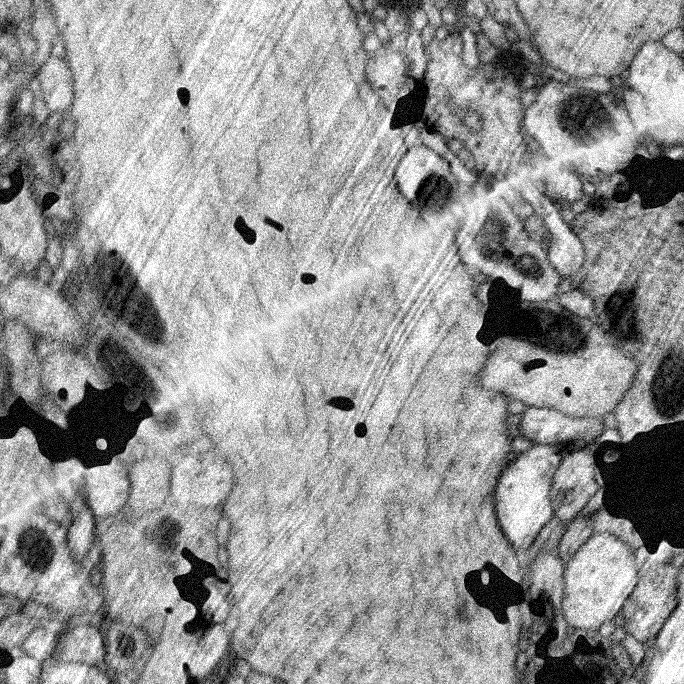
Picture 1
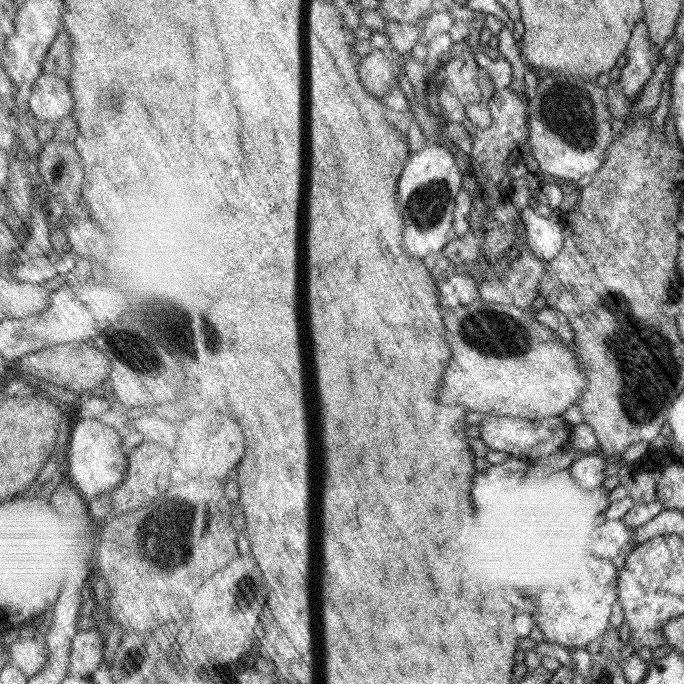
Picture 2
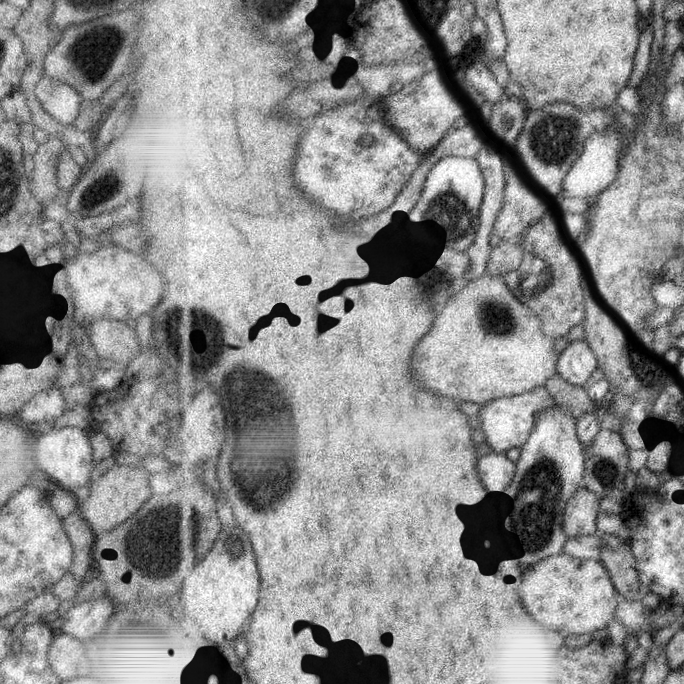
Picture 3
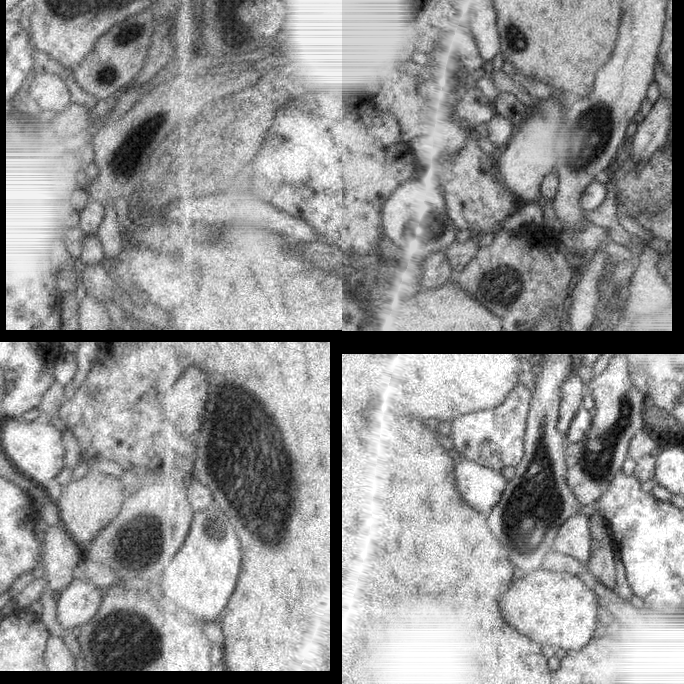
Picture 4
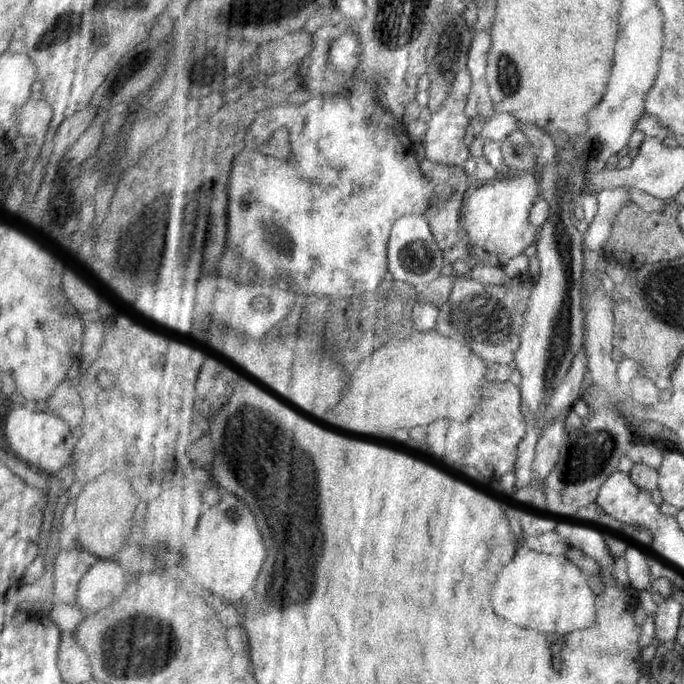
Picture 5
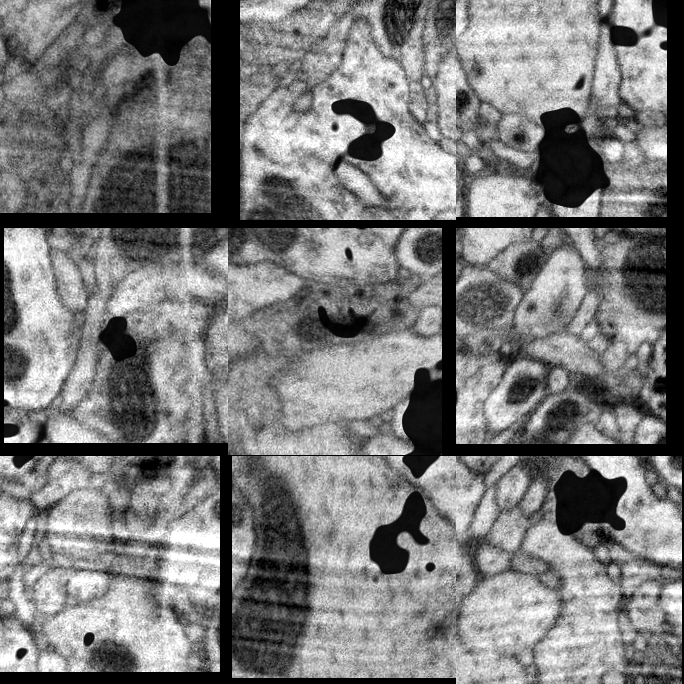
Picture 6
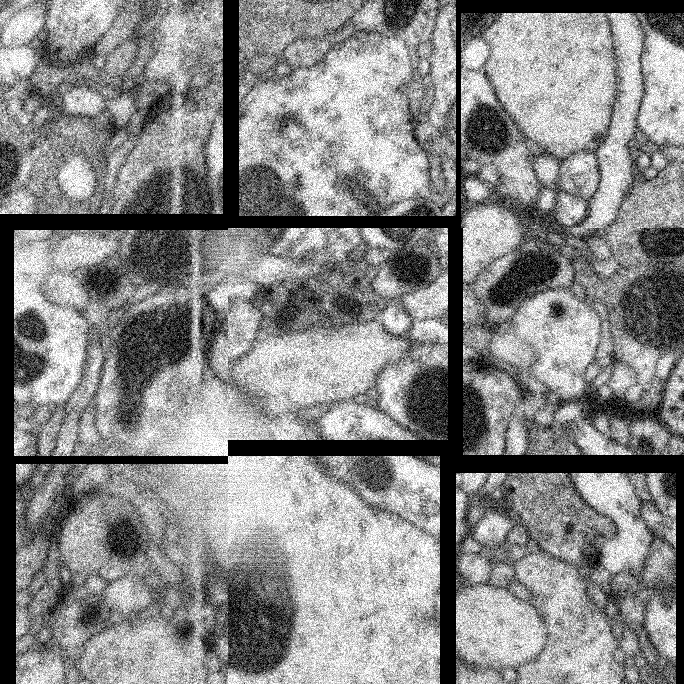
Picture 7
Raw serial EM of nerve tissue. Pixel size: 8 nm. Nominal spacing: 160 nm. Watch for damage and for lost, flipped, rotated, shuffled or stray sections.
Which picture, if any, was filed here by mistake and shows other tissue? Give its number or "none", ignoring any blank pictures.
none

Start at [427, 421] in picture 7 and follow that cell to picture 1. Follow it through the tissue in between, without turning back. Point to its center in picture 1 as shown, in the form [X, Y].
[546, 426]

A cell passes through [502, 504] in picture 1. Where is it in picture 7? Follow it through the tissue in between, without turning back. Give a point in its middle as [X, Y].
[392, 479]

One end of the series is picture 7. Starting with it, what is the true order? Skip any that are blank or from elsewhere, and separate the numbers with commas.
7, 6, 5, 4, 3, 2, 1

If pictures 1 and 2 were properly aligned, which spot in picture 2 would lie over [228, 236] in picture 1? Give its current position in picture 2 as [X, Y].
[258, 239]

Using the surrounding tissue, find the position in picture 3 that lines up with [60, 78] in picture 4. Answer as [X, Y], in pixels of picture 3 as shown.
[60, 80]

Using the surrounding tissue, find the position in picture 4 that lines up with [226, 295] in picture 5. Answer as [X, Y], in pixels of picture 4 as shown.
[233, 266]

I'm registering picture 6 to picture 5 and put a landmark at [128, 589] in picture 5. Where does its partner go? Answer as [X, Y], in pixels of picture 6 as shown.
[106, 594]

